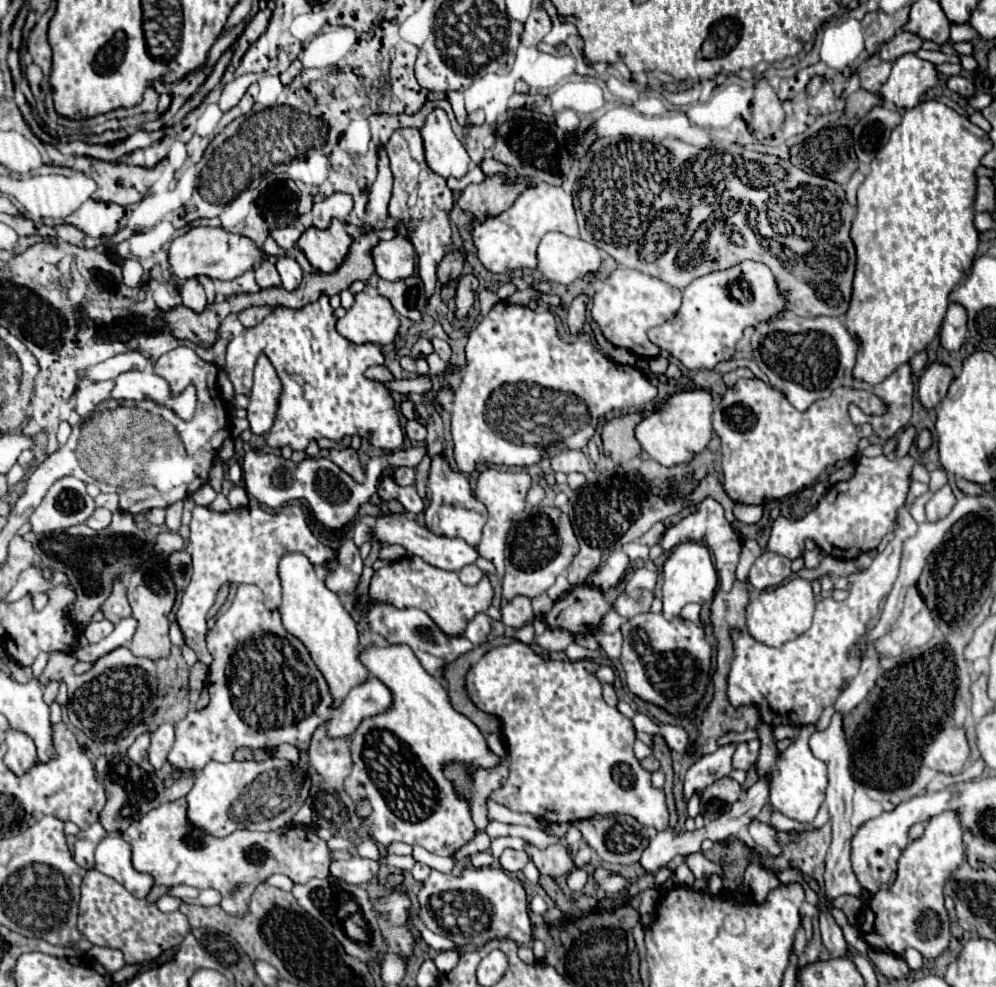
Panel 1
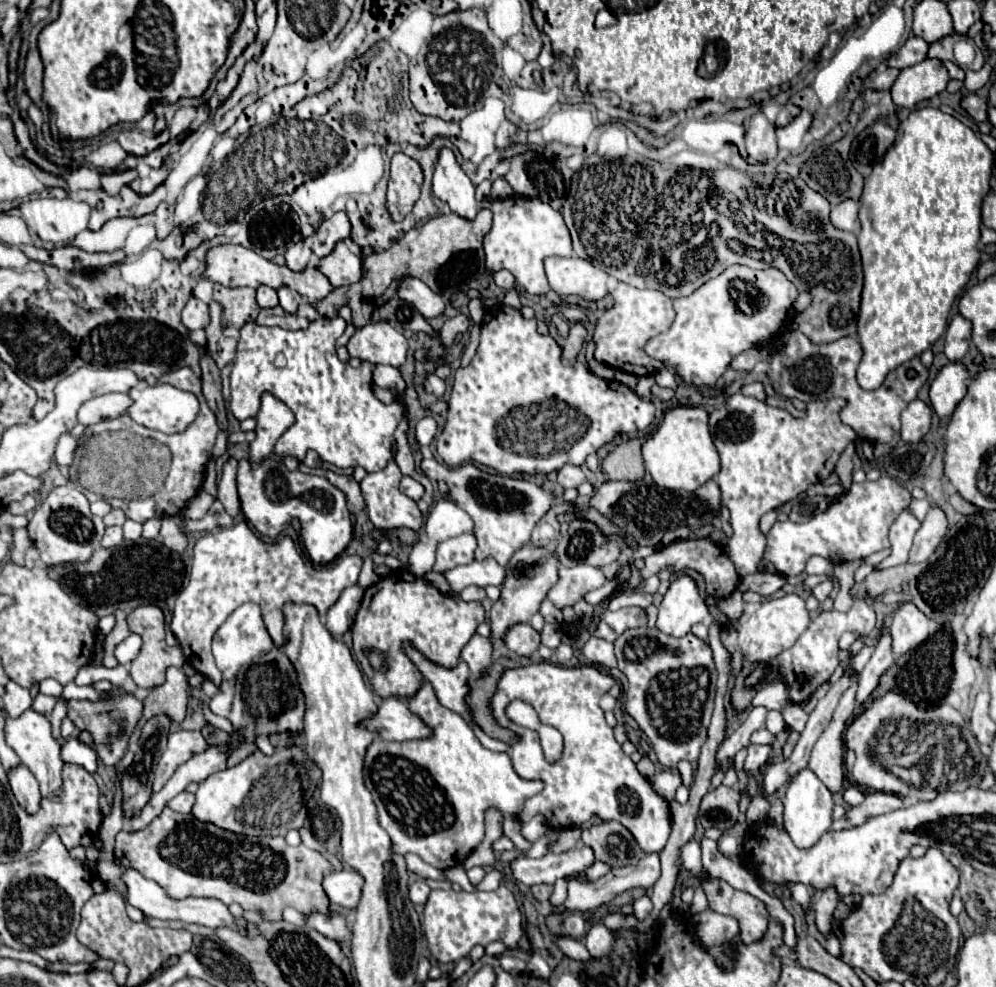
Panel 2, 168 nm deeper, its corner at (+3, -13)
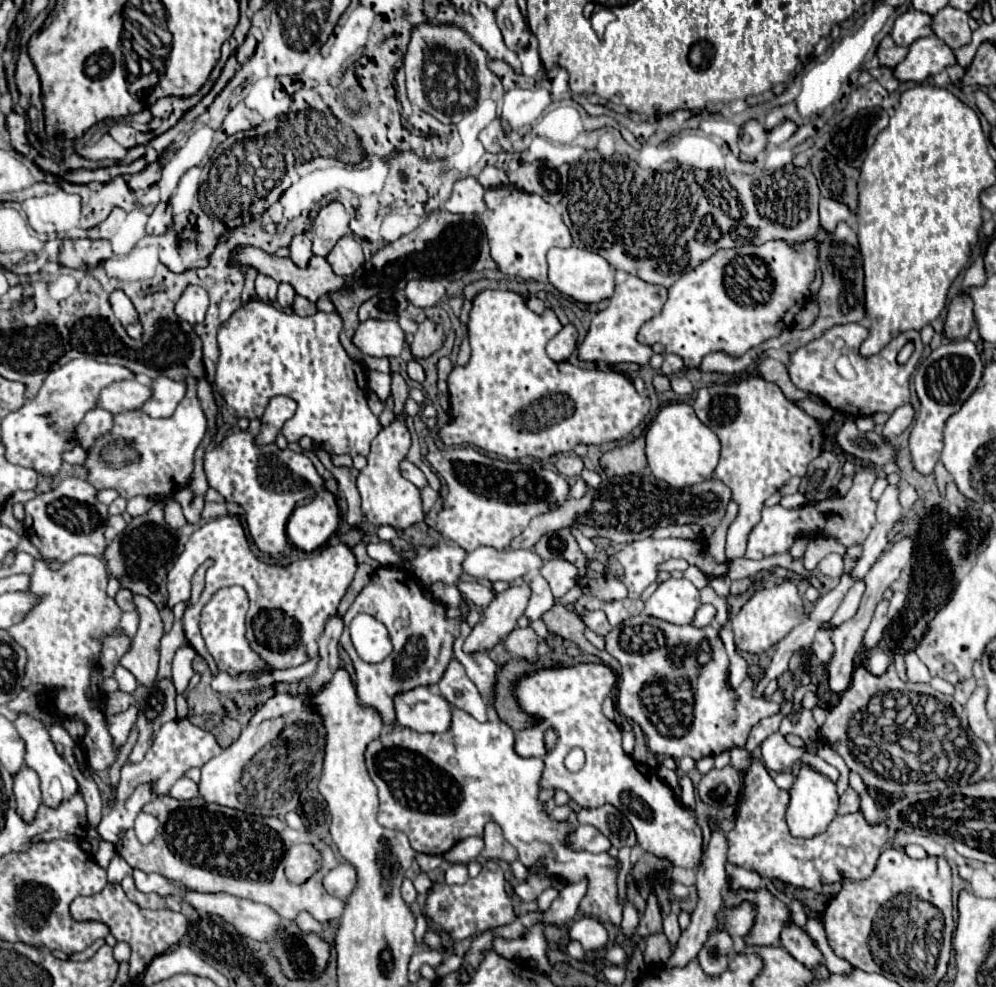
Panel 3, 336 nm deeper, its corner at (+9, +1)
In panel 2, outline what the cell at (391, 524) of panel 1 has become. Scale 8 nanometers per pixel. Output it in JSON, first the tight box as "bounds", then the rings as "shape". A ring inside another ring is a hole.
{"bounds":[443,557,505,593],"shape":[[[487,557],[483,561],[473,561],[469,565],[459,565],[453,567],[449,571],[443,573],[445,579],[449,581],[451,589],[455,593],[463,591],[469,585],[477,585],[477,587],[487,587],[487,585],[497,585],[501,587],[503,577],[505,577],[505,569],[499,567],[495,563],[495,559]]]}

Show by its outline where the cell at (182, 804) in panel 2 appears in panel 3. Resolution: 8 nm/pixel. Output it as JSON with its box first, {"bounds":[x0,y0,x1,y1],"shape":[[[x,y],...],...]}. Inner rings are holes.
{"bounds":[169,777,199,799],"shape":[[[181,777],[181,779],[173,785],[173,789],[171,789],[169,795],[171,795],[173,799],[193,799],[193,797],[199,795],[199,789],[197,789],[197,783],[193,783],[193,781],[187,779],[187,777]]]}

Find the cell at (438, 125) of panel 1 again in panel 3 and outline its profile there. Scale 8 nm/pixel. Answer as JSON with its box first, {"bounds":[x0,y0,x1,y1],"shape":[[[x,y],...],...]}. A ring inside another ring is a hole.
{"bounds":[447,179,485,215],"shape":[[[463,179],[457,181],[453,187],[453,195],[447,201],[449,213],[459,215],[481,215],[485,213],[485,201],[483,201],[485,189],[479,185],[477,179]]]}

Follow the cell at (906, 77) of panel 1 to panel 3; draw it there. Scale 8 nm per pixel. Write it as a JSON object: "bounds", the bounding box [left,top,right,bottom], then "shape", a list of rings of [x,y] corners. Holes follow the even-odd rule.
{"bounds":[895,35,955,81],"shape":[[[937,35],[921,37],[911,47],[907,57],[895,67],[899,81],[925,81],[929,75],[941,73],[945,67],[955,65],[955,53]]]}

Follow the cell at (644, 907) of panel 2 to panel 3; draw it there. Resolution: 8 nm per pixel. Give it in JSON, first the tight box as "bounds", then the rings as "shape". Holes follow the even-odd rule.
{"bounds":[621,905,639,937],"shape":[[[627,905],[625,911],[623,911],[623,921],[621,921],[621,933],[625,937],[633,937],[635,935],[635,929],[637,929],[637,923],[639,923],[639,913],[635,907]]]}

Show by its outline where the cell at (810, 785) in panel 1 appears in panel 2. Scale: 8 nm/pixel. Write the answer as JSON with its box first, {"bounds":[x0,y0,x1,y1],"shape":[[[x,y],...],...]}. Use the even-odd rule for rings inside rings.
{"bounds":[783,769,833,847],"shape":[[[811,769],[799,771],[793,781],[789,783],[785,791],[785,801],[783,801],[783,819],[785,819],[785,831],[793,839],[797,847],[811,847],[819,841],[819,837],[829,831],[831,827],[831,811],[833,811],[833,795],[831,791],[819,781],[819,777]]]}

